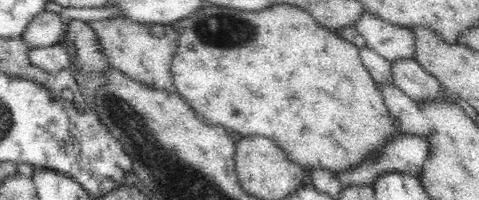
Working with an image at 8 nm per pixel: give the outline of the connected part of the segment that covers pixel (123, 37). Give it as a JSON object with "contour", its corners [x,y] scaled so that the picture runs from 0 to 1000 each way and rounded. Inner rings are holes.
{"contour":[[[248,85],[184,110],[198,160],[228,330],[261,380],[292,405],[326,450],[370,460],[357,305],[372,245],[374,165],[359,120],[315,120]]]}

